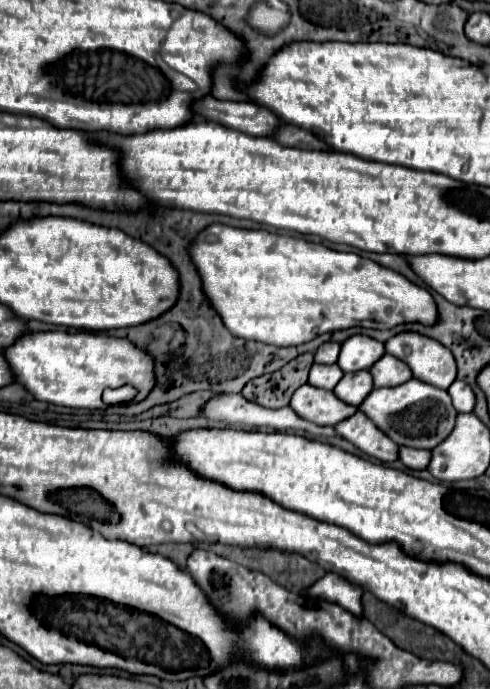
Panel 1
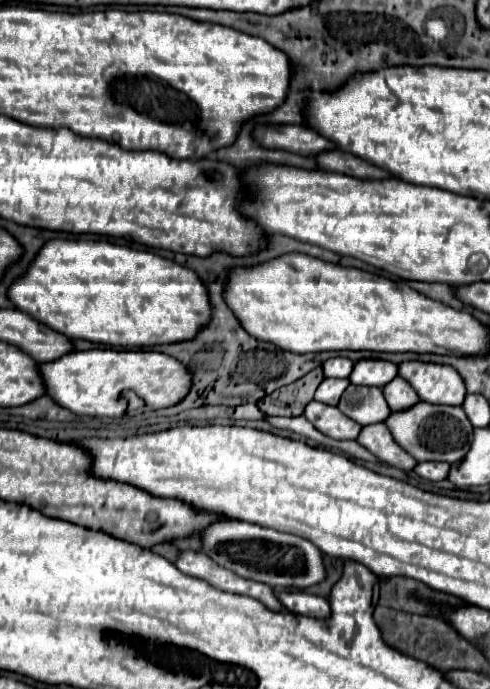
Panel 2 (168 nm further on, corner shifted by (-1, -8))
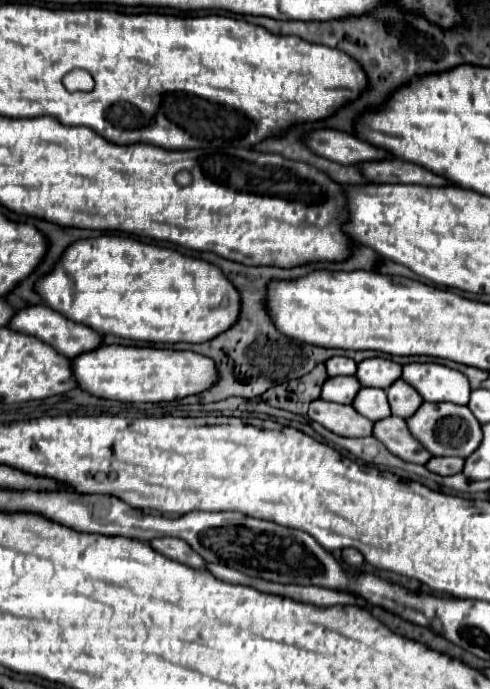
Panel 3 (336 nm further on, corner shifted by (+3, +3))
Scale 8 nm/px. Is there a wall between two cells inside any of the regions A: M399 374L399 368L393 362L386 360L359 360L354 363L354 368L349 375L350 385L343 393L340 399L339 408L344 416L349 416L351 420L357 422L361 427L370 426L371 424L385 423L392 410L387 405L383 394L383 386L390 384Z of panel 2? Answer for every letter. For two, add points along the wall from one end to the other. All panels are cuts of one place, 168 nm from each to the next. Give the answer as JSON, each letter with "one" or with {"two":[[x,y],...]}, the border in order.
{"A":{"two":[[350,384],[376,386],[382,389]]}}

